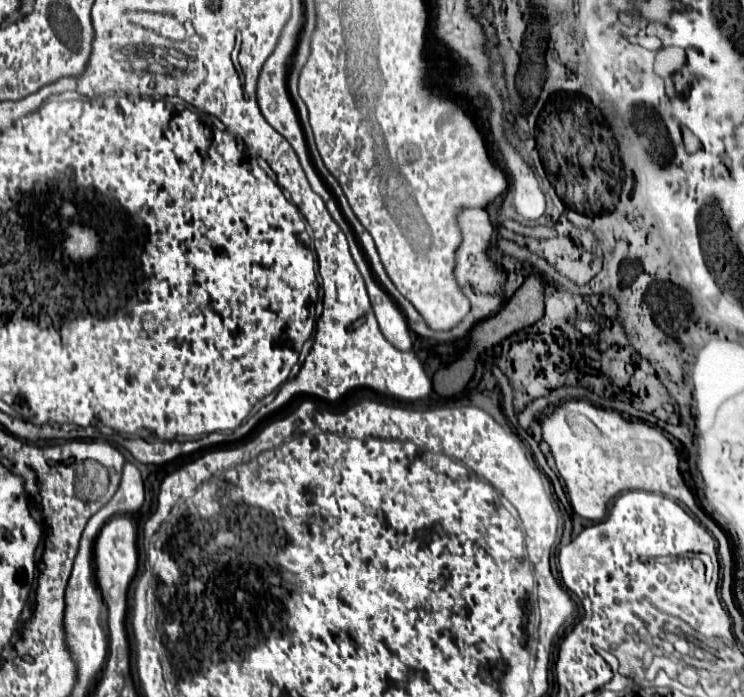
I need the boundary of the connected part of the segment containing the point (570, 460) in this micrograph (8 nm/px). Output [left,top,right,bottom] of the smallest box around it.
[541,400,721,530]

